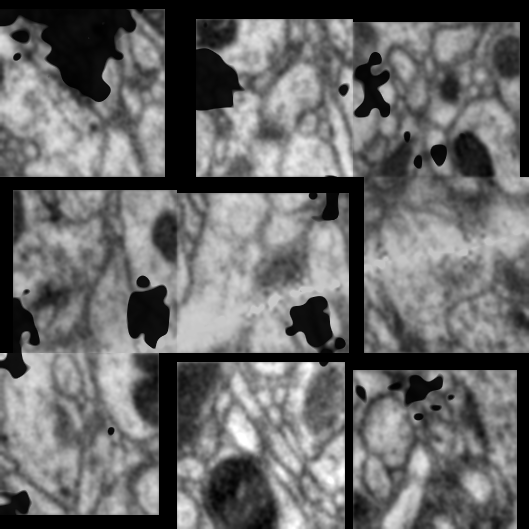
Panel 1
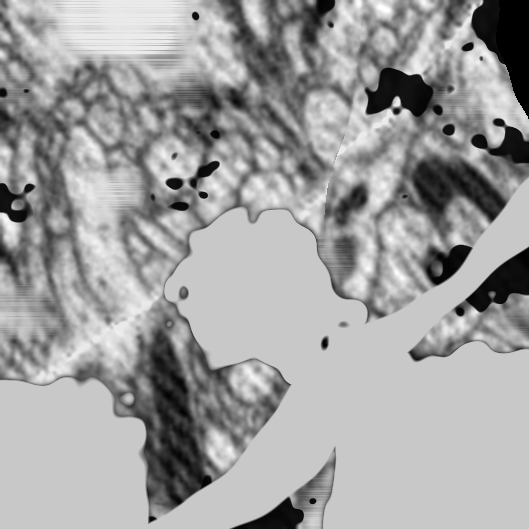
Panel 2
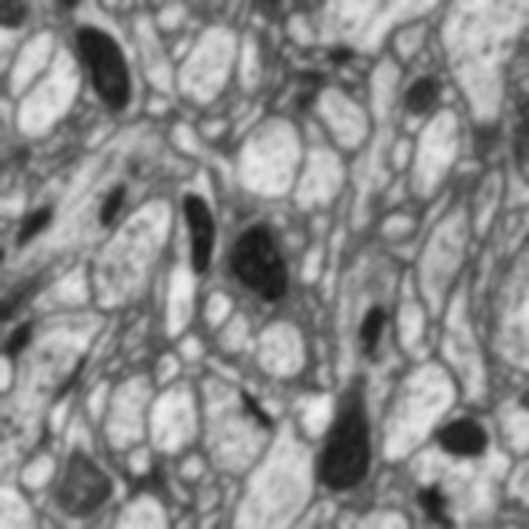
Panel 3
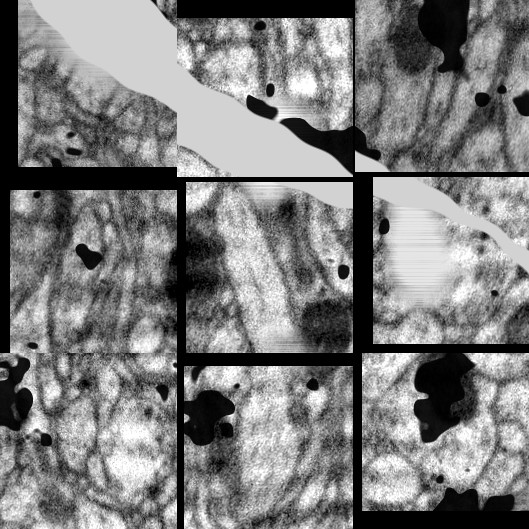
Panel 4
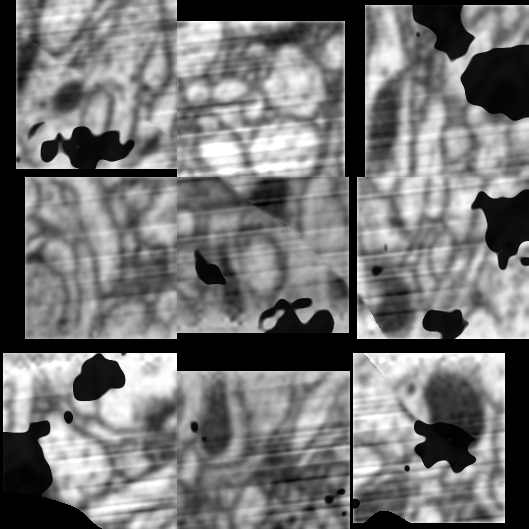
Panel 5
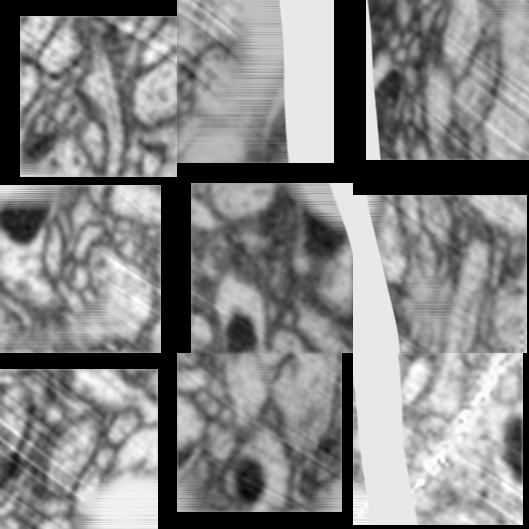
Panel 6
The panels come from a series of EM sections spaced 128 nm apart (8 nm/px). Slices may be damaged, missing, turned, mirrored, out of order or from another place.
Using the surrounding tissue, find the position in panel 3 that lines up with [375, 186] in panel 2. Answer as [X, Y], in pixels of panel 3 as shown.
[170, 192]

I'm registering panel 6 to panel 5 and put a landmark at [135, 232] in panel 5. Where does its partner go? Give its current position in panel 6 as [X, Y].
[100, 344]

